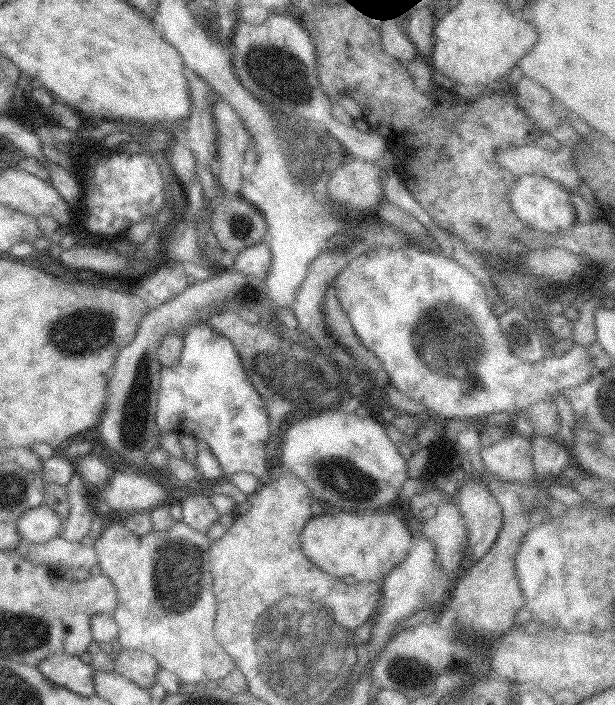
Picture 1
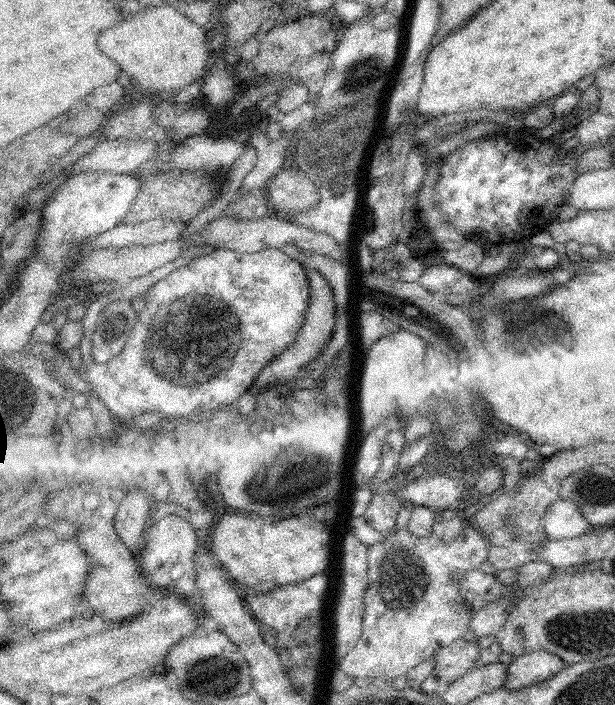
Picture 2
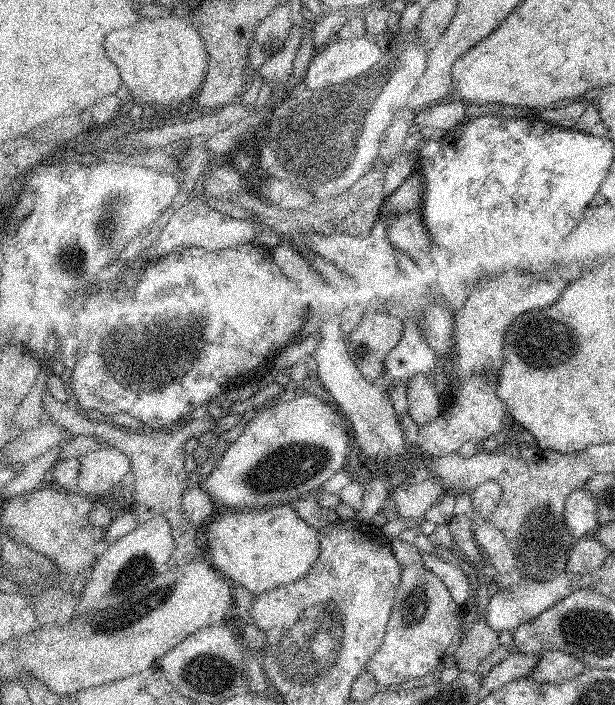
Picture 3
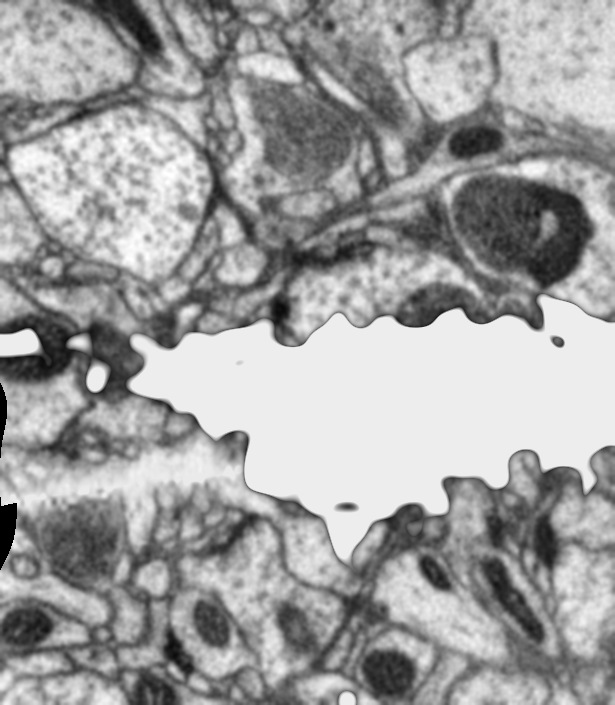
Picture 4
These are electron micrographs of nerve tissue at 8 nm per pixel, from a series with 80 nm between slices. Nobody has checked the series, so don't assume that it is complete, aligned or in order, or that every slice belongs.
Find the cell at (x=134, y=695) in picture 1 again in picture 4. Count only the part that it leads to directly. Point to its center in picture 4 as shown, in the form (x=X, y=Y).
(x=98, y=657)

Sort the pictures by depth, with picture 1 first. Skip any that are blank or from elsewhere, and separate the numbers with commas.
1, 2, 3, 4

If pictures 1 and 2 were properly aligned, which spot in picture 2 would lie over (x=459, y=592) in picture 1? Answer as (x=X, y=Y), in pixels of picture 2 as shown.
(x=158, y=595)

